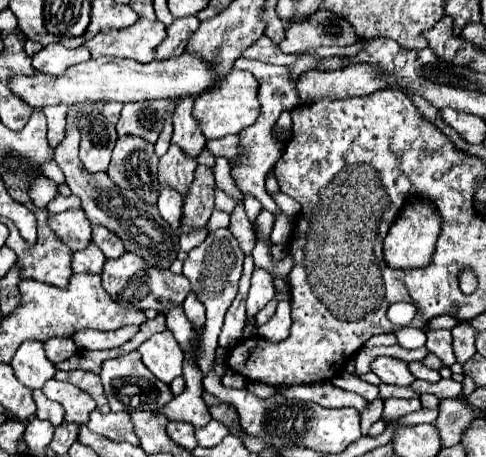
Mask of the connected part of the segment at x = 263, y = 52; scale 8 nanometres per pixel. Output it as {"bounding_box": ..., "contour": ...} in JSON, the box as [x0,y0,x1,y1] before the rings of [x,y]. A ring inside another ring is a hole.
{"bounding_box":[242,35,298,65],"contour":[[[264,35],[254,45],[250,45],[248,49],[244,49],[242,57],[264,61],[264,63],[272,63],[272,65],[290,65],[292,61],[298,59],[298,55],[282,55],[280,49],[278,49],[278,45],[272,43]]]}

